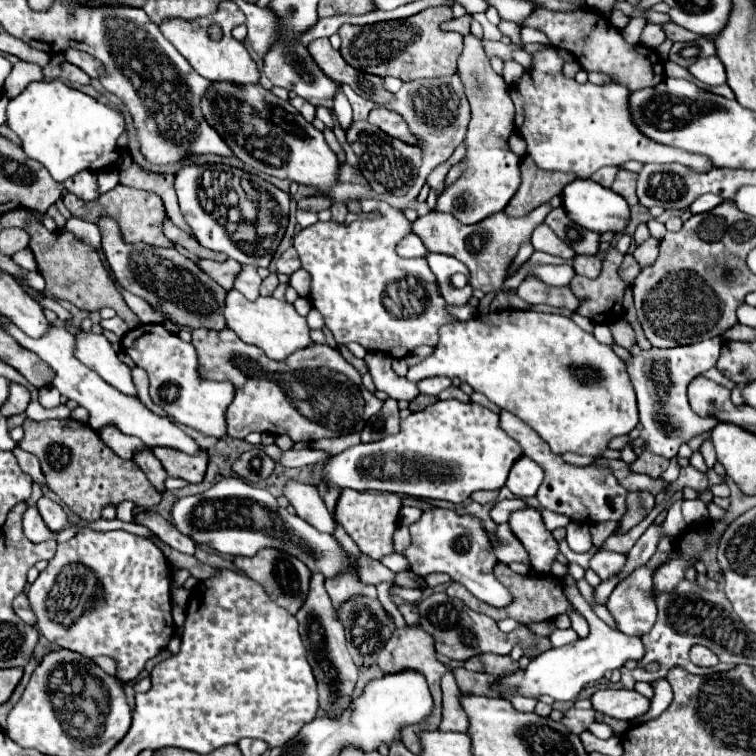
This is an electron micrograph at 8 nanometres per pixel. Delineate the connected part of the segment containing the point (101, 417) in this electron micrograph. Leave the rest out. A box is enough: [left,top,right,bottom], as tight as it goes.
[6,324,202,454]

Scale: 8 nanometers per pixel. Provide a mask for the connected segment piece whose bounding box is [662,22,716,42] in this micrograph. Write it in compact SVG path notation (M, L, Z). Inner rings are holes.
M668 22L668 24L664 24L662 28L666 30L666 36L668 36L672 42L694 42L694 40L698 40L698 38L710 38L710 40L716 38L716 36L700 36L700 34L690 32L690 30L682 30L682 26L678 26L678 24L674 24L674 22Z

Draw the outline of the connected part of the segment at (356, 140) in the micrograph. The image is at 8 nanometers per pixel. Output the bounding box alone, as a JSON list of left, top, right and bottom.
[346,120,422,196]

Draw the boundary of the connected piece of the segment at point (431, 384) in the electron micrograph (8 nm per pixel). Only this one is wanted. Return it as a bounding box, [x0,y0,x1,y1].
[418,378,452,396]

